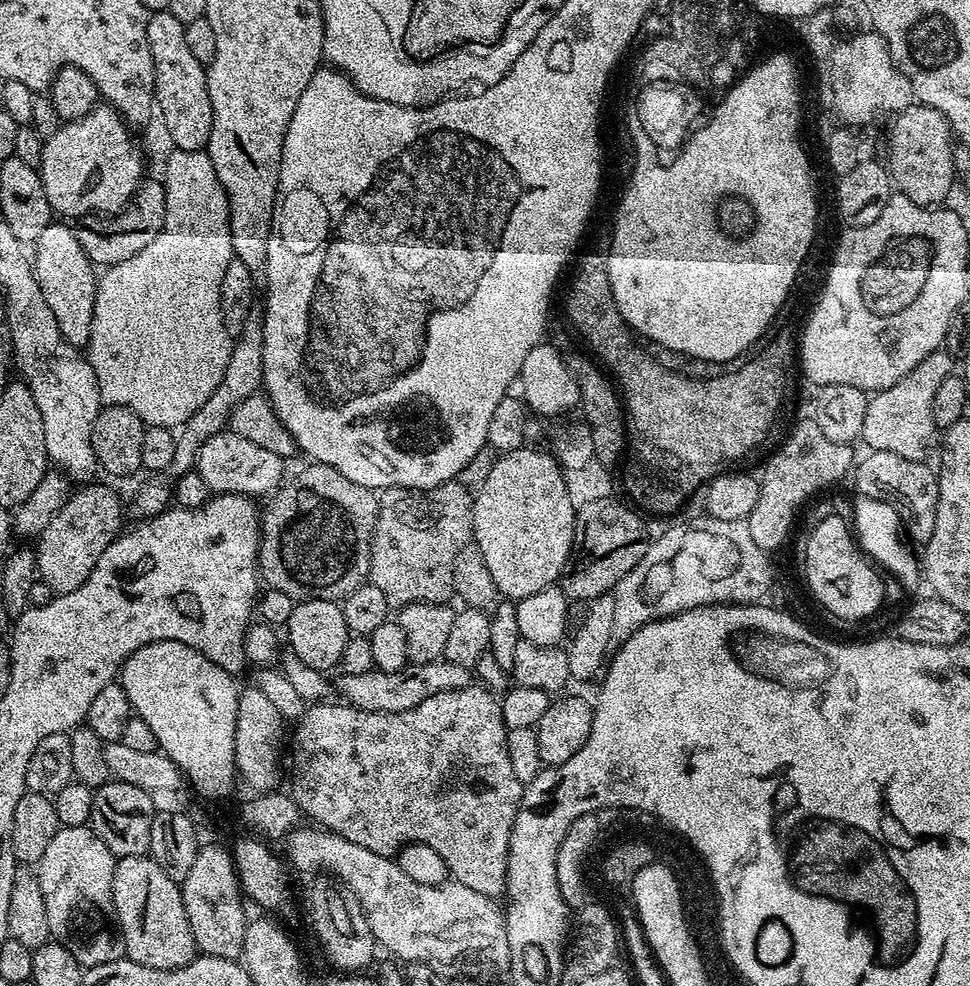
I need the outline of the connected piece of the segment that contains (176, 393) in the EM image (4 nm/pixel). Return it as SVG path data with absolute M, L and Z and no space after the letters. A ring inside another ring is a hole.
M180 200L168 202L164 226L134 258L126 258L126 262L113 264L103 269L96 286L96 301L94 302L94 318L90 326L90 338L86 345L86 355L94 374L98 378L98 390L100 399L105 405L114 407L128 407L130 411L141 417L145 425L153 424L163 428L175 429L182 426L191 413L197 412L207 400L212 397L218 382L222 382L226 366L230 362L230 354L234 343L228 327L224 325L224 320L220 317L220 308L212 308L212 304L220 304L220 279L222 274L216 272L216 264L212 264L212 244L204 244L200 236L192 236L192 232L200 232L200 220L208 220L208 216L196 216L196 208L188 208L188 204L180 204Z

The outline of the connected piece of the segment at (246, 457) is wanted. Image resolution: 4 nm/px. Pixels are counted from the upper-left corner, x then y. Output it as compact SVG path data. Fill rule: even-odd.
M230 430L214 434L204 443L196 460L195 471L213 493L229 496L267 497L281 487L284 476L285 457L257 446Z

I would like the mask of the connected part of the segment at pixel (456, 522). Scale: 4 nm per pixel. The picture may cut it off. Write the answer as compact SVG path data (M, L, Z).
M460 482L440 484L436 488L385 488L376 505L376 525L372 531L368 555L367 579L386 597L389 609L399 610L408 604L442 604L453 599L454 558L462 546L473 543L472 502L474 496Z

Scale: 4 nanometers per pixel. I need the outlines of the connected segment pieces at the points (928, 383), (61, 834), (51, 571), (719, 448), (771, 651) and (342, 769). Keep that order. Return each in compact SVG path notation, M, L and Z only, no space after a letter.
M937 350L932 352L926 358L922 358L922 362L918 362L918 366L914 366L914 370L910 370L910 374L906 374L906 378L894 382L894 386L875 393L869 399L866 422L862 422L860 434L863 443L868 443L867 447L871 451L898 454L898 458L906 458L907 460L923 461L925 459L924 455L931 450L932 443L935 440L937 443L938 440L938 429L932 413L934 393L938 390L942 378L953 375L954 368L952 368L951 359L953 360L953 357L947 351Z
M61 827L54 834L46 854L42 854L38 875L42 886L42 899L46 901L46 918L52 936L63 941L66 950L74 954L85 969L119 960L122 956L122 940L114 927L112 906L112 879L117 857L101 842L91 827Z
M85 483L77 487L77 492L75 489L69 495L35 541L36 571L52 594L78 590L78 586L90 578L98 558L102 558L102 550L106 550L106 546L113 544L121 535L120 500L114 489L98 483Z
M603 255L581 262L568 288L568 301L564 308L568 311L569 322L592 347L591 355L610 373L622 397L622 411L626 417L626 459L622 464L624 488L628 491L627 499L637 509L645 513L678 511L687 496L694 495L696 491L697 495L709 480L731 473L737 466L743 465L740 463L751 452L758 451L771 438L788 404L788 371L792 364L794 368L794 353L798 348L790 333L778 333L753 360L745 359L734 374L722 374L709 380L691 380L658 366L651 351L643 343L636 344L637 337L624 321L623 314L616 309L608 265Z
M746 631L732 638L730 656L748 676L756 676L756 680L764 680L764 684L776 684L776 688L784 688L784 692L824 692L824 688L832 684L832 676L836 676L836 660L820 647L761 636L759 632Z
M475 686L476 688L448 688L445 692L436 692L425 695L422 702L418 702L412 708L407 708L401 712L361 712L358 708L353 708L347 703L339 702L340 704L332 704L333 702L312 702L305 707L304 713L295 721L296 733L291 733L290 748L292 744L292 788L290 788L290 795L296 801L301 813L305 817L308 816L313 825L319 826L329 832L344 836L350 842L354 842L358 846L366 846L366 850L374 850L374 854L382 854L383 856L395 857L400 849L405 844L425 844L430 846L430 850L438 850L438 855L442 858L442 862L446 862L451 879L455 883L466 886L470 890L478 890L478 894L483 896L491 896L493 898L500 898L505 895L508 886L508 847L510 846L510 834L514 826L514 818L516 812L520 809L520 797L522 795L522 785L520 779L514 774L514 766L510 766L510 754L508 753L508 729L504 726L504 719L502 718L502 710L500 709L500 700L489 689L483 686Z

